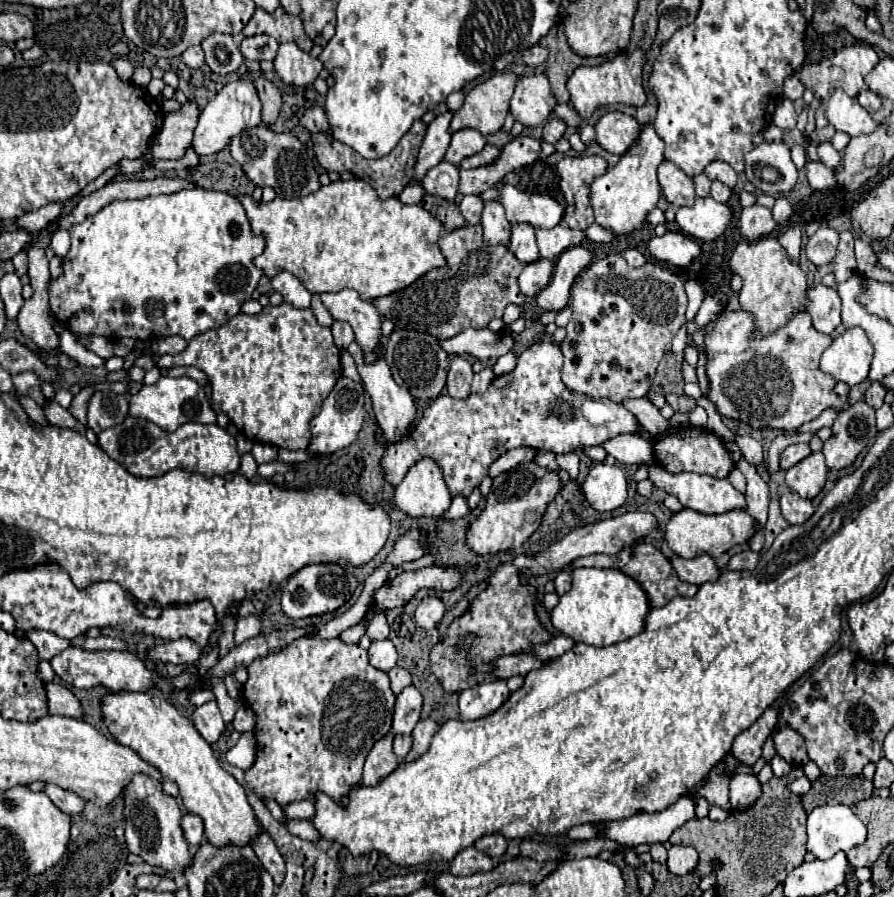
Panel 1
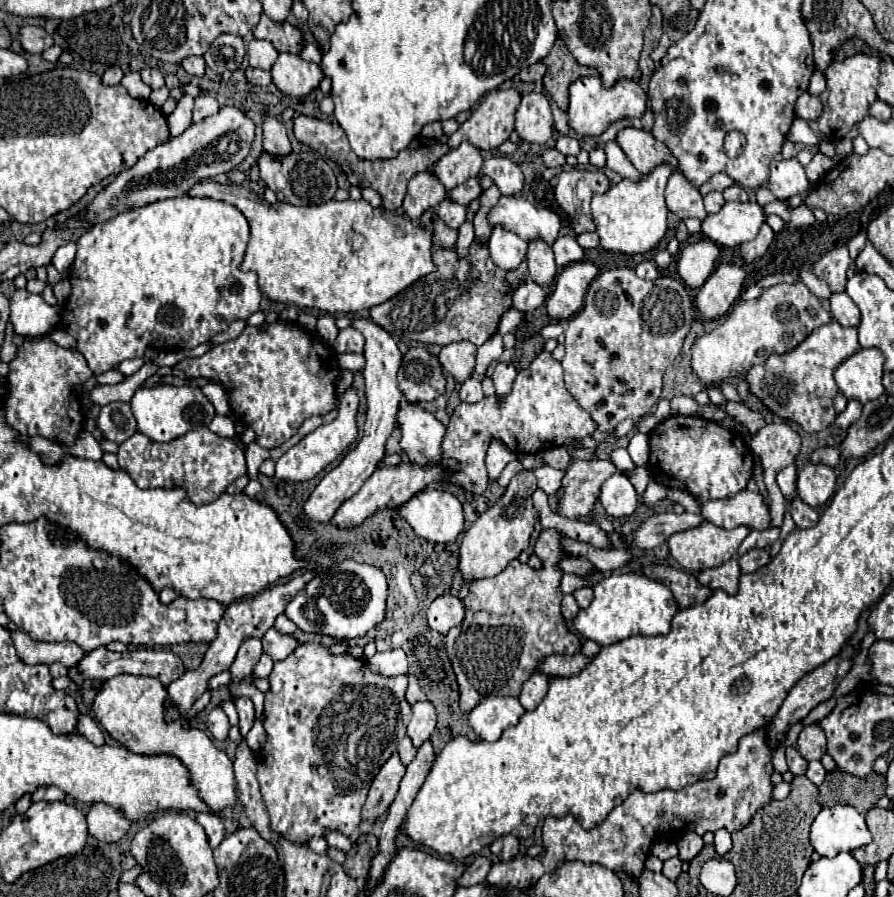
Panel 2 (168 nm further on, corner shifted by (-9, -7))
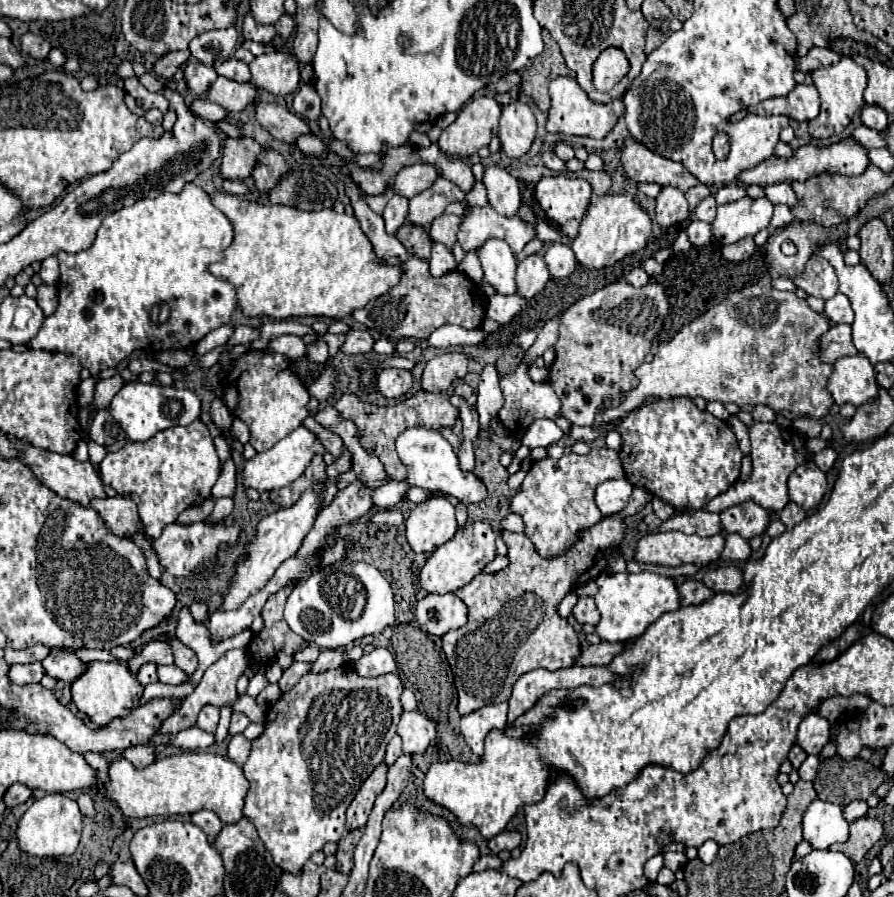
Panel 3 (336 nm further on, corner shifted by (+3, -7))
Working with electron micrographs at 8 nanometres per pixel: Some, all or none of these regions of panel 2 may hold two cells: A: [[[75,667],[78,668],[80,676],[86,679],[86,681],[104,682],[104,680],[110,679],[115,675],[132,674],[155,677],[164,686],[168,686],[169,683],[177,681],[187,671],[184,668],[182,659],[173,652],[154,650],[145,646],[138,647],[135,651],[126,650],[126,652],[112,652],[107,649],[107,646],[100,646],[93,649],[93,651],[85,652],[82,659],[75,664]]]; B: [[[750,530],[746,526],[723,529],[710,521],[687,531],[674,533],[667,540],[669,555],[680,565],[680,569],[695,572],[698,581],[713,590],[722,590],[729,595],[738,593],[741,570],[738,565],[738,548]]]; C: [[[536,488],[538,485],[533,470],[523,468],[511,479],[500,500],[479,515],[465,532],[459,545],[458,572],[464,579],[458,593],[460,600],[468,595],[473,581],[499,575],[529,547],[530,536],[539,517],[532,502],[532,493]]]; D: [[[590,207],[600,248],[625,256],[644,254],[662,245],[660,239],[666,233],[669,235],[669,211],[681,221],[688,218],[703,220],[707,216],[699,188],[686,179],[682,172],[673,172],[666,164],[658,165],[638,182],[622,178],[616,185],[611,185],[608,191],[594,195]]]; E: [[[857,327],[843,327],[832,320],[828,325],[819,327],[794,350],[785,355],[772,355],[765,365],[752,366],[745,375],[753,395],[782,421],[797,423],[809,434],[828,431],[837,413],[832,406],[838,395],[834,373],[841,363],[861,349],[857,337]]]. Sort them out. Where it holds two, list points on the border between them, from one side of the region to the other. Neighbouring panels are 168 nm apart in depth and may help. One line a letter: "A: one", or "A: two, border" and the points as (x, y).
A: one
B: two, border (736, 557), (732, 556), (722, 564), (704, 568), (696, 573)
C: one
D: two, border (672, 171), (664, 187), (664, 201), (669, 210)
E: one

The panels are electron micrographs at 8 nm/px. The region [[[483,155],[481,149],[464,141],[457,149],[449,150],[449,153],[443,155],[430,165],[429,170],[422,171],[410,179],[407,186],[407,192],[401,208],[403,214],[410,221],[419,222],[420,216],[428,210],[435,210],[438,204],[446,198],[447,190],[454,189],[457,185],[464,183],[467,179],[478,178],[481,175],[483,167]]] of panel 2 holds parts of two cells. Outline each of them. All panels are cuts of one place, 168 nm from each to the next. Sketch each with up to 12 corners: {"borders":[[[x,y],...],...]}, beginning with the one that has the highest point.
{"borders":[[[464,141],[430,165],[446,190],[478,178],[481,149]],[[429,170],[410,179],[401,208],[419,222],[447,190]]]}

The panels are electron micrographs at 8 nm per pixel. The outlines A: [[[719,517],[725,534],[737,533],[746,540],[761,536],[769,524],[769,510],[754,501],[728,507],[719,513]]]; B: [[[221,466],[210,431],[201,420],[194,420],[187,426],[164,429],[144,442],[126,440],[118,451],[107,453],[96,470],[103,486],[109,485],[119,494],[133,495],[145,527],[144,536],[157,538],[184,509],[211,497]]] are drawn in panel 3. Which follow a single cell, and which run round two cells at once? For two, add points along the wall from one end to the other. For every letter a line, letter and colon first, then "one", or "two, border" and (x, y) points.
A: one
B: one

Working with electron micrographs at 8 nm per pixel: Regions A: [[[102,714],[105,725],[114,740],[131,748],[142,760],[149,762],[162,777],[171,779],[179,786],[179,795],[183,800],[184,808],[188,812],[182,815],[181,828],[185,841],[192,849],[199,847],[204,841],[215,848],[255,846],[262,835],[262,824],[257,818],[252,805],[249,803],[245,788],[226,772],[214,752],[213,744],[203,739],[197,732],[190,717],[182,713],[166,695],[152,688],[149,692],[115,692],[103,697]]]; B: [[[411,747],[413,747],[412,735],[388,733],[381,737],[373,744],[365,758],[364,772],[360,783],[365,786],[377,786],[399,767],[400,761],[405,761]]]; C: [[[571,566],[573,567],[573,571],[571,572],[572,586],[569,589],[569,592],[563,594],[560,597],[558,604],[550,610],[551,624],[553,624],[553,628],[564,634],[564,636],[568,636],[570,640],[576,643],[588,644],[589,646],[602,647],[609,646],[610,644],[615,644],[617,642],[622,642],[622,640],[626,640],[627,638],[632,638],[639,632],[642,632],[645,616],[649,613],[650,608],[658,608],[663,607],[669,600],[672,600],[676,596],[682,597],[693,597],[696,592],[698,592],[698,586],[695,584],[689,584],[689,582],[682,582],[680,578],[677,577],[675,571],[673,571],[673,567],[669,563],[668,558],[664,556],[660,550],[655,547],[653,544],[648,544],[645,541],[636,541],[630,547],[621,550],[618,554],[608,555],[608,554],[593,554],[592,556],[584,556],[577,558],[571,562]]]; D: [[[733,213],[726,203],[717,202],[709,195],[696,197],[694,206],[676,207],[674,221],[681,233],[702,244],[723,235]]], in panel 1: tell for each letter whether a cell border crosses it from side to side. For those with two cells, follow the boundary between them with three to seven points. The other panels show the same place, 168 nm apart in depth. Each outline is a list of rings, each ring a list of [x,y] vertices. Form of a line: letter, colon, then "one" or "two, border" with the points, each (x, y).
A: two, border (188, 813), (194, 813), (201, 820), (204, 840)
B: two, border (394, 735), (392, 751), (400, 760)
C: two, border (574, 569), (580, 566), (620, 569), (643, 590), (650, 607)
D: one

